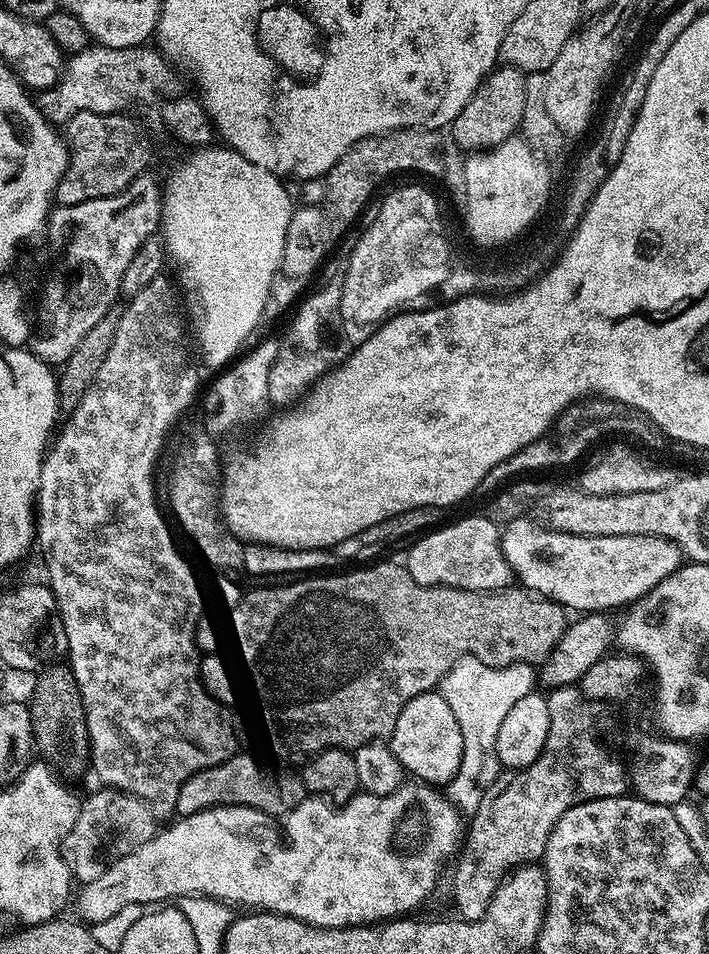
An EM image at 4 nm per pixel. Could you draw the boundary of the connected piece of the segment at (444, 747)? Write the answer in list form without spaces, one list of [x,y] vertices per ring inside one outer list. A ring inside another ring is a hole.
[[[439,691],[424,692],[406,702],[390,737],[392,753],[402,762],[405,773],[412,772],[417,781],[433,786],[446,786],[458,774],[462,762],[462,730],[454,710],[446,706],[446,698]]]

